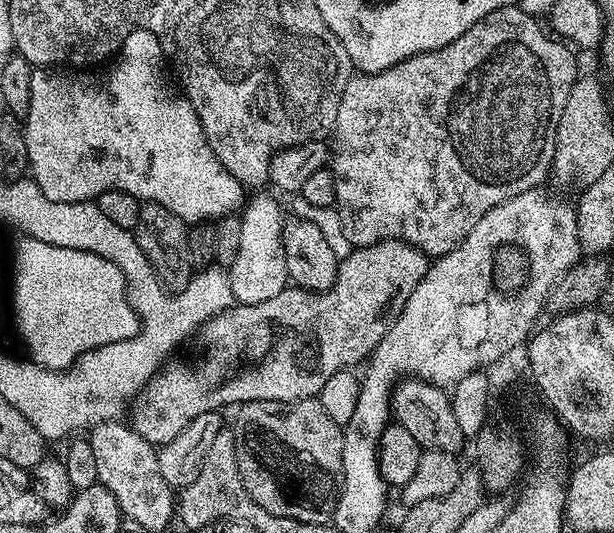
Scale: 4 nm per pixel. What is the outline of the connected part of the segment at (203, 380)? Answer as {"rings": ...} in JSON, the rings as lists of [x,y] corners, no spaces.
{"rings":[[[394,238],[383,240],[370,246],[353,248],[345,259],[338,261],[337,275],[328,290],[302,290],[299,286],[290,285],[279,292],[279,296],[263,300],[263,304],[234,304],[219,312],[196,331],[195,339],[201,351],[190,362],[170,361],[162,366],[156,376],[137,393],[137,397],[132,399],[133,430],[143,436],[143,440],[160,448],[175,440],[175,436],[179,436],[179,432],[183,432],[183,428],[187,428],[195,416],[203,416],[203,412],[221,412],[224,406],[236,407],[246,402],[294,402],[317,398],[331,376],[368,359],[389,329],[389,323],[407,304],[407,296],[415,292],[415,284],[423,280],[430,265],[426,254],[410,242],[400,242]]]}

